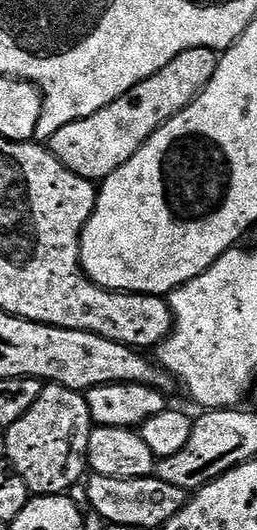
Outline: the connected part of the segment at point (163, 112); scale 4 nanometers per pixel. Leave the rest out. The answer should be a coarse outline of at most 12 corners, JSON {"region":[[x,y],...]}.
{"region":[[183,51],[48,148],[104,181],[211,83],[218,54]]}

